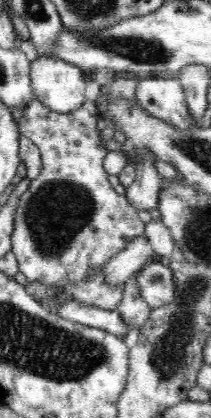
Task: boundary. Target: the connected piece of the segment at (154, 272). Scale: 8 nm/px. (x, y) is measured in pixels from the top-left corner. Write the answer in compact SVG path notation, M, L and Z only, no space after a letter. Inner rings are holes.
M152 260L147 262L137 274L139 293L152 309L165 306L175 298L175 281L171 267L165 262Z

